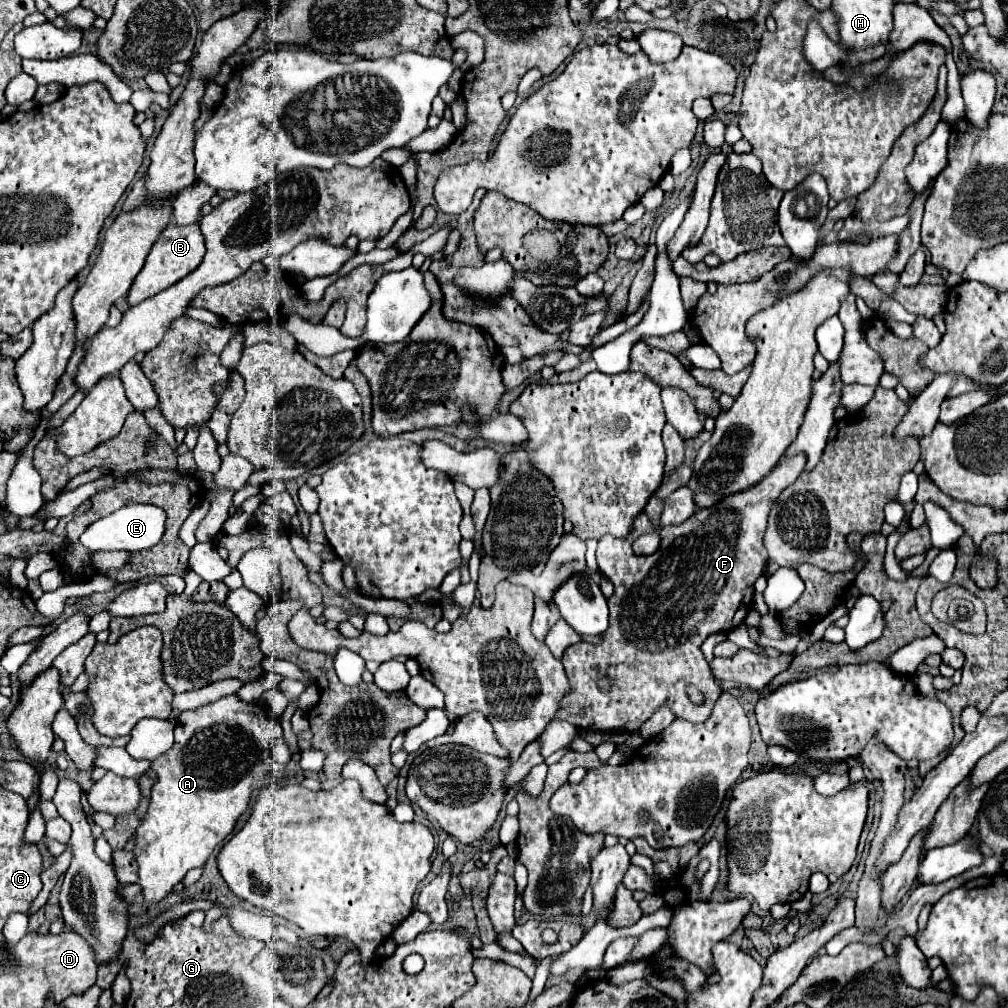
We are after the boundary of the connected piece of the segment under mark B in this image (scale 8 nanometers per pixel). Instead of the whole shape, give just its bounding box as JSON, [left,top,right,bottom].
[127,223,205,307]

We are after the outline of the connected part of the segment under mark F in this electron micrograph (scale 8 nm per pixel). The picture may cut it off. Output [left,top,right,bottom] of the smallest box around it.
[555,453,807,731]

